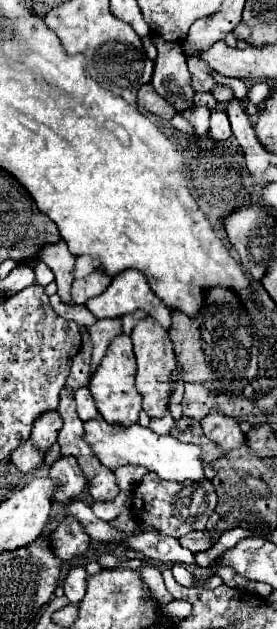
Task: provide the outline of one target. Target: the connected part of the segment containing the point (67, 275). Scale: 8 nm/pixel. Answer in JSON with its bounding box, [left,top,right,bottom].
[38,240,76,304]

